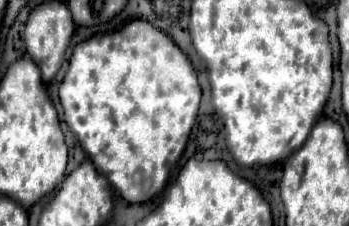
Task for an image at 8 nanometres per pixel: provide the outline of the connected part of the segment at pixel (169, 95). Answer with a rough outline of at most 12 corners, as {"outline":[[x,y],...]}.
{"outline":[[147,20],[73,48],[65,124],[121,198],[168,184],[201,88]]}

